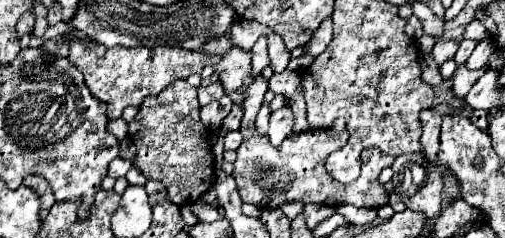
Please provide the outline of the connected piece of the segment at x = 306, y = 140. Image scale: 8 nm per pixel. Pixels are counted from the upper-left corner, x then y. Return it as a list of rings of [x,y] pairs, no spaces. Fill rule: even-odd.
[[[257,76],[253,80],[253,84],[245,90],[245,102],[243,102],[245,116],[241,122],[243,144],[237,148],[237,160],[235,160],[235,170],[233,170],[233,178],[237,180],[237,188],[239,188],[243,202],[249,202],[255,206],[265,206],[271,200],[271,208],[279,208],[287,202],[325,204],[325,206],[353,204],[353,206],[365,206],[365,208],[379,208],[381,204],[387,202],[385,190],[377,184],[377,178],[385,166],[393,164],[393,158],[383,156],[379,150],[363,150],[361,152],[363,166],[361,166],[359,178],[351,184],[339,184],[325,172],[323,160],[331,152],[335,152],[347,144],[347,132],[337,134],[331,128],[307,130],[301,134],[289,134],[281,146],[273,148],[269,144],[267,136],[261,136],[253,130],[255,116],[259,112],[265,92],[267,92],[265,76]]]

